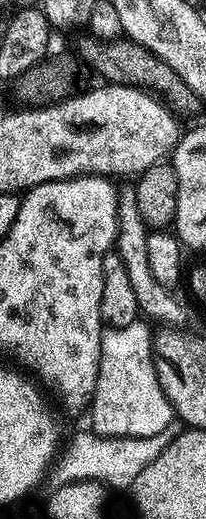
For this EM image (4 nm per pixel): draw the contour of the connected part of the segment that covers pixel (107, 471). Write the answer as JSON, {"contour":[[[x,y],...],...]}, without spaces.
{"contour":[[[86,429],[81,431],[69,444],[64,444],[63,452],[60,454],[59,460],[52,468],[51,479],[54,479],[54,484],[60,485],[63,483],[84,483],[92,481],[94,483],[104,483],[106,488],[114,489],[113,487],[132,488],[133,482],[143,472],[143,469],[150,465],[151,461],[155,461],[159,457],[161,450],[168,445],[171,435],[169,431],[164,431],[158,435],[152,435],[146,439],[106,439],[92,430]]]}

